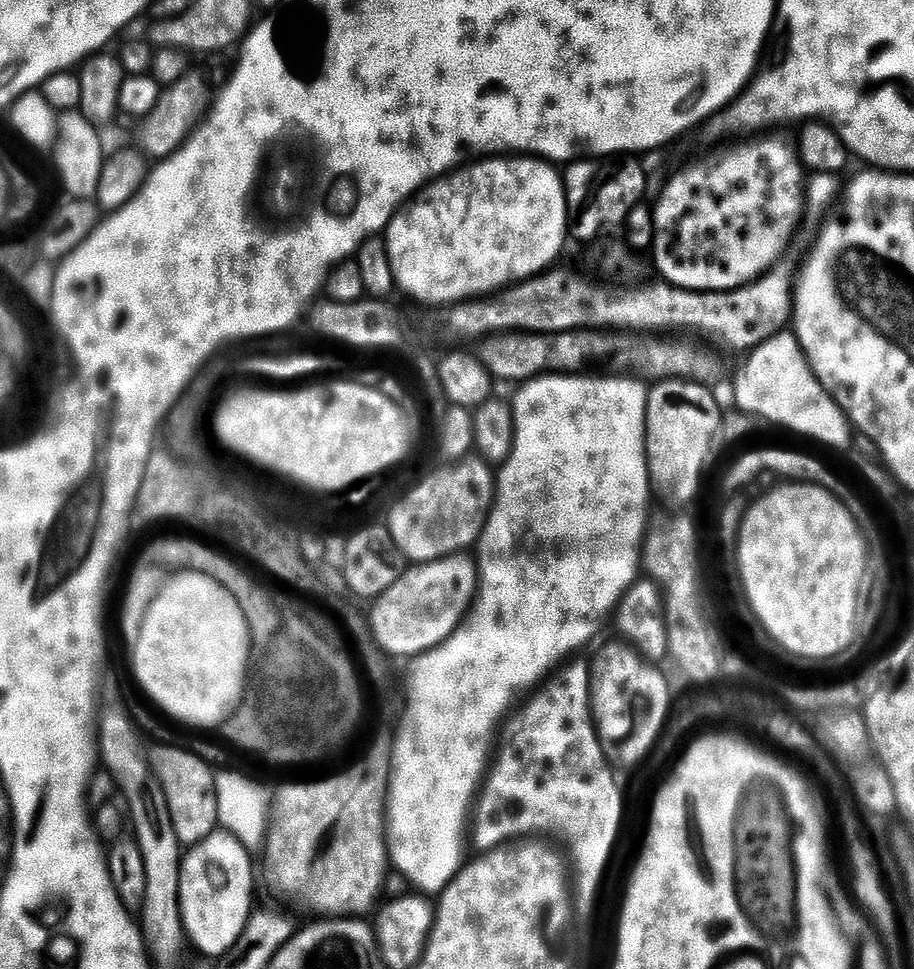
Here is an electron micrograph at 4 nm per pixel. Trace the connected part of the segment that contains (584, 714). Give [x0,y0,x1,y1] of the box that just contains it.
[470,660,620,907]

